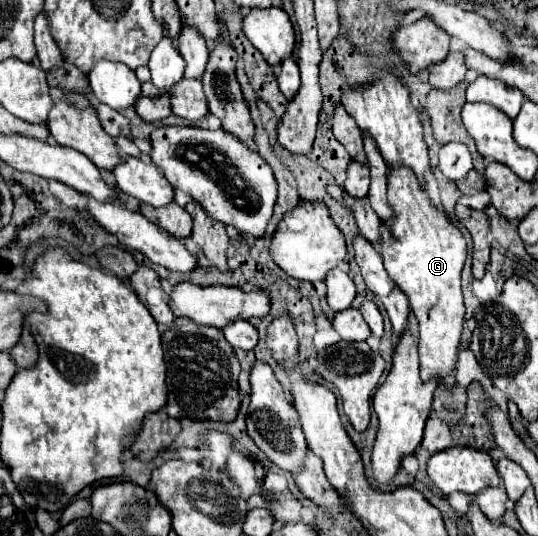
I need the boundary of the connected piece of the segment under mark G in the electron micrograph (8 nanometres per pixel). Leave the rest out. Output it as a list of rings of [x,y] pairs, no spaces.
[[[399,167],[399,171],[389,169],[387,185],[389,203],[395,207],[395,223],[387,227],[387,223],[381,221],[381,257],[389,277],[409,297],[411,311],[419,319],[421,377],[443,379],[453,375],[459,351],[465,315],[461,271],[467,259],[467,245],[449,215],[443,209],[437,209],[427,191],[419,187],[419,179],[415,179],[413,171],[407,171],[407,167]]]

